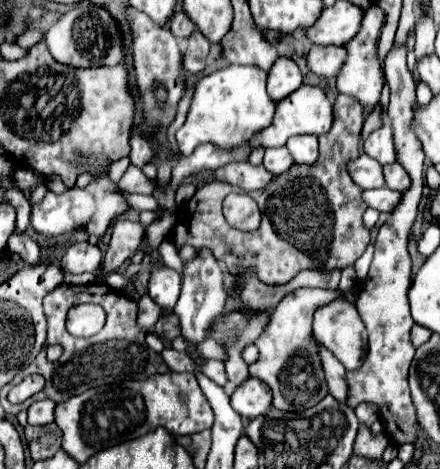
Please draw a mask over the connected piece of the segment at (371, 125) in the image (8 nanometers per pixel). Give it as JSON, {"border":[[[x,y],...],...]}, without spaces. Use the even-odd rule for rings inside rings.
{"border":[[[380,103],[372,109],[372,113],[368,115],[368,119],[364,121],[364,129],[362,129],[362,139],[366,139],[372,131],[376,131],[376,129],[380,129],[382,127],[382,123],[384,123],[384,115],[382,115],[382,107],[380,107]]]}

